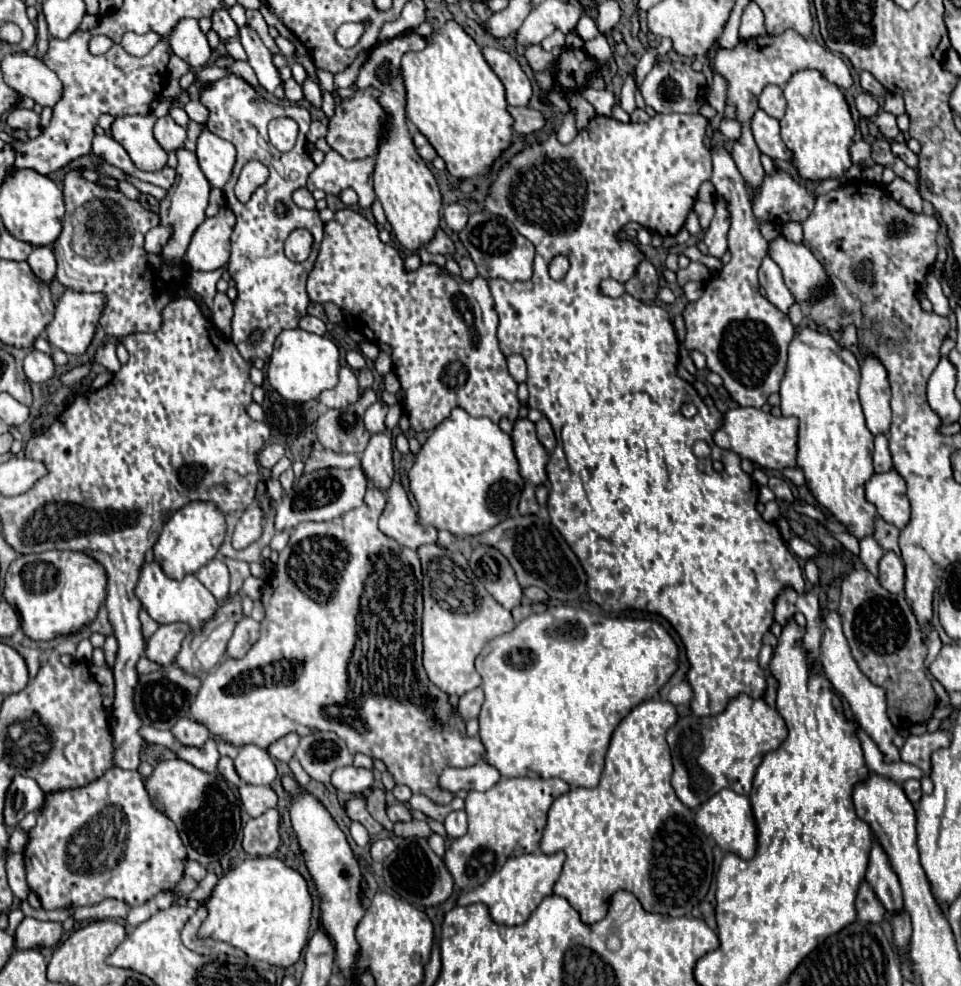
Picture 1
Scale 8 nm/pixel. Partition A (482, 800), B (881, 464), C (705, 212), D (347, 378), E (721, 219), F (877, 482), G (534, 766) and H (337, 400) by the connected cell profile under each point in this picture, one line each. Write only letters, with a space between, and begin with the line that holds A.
A
B
C
D H
E
F
G

